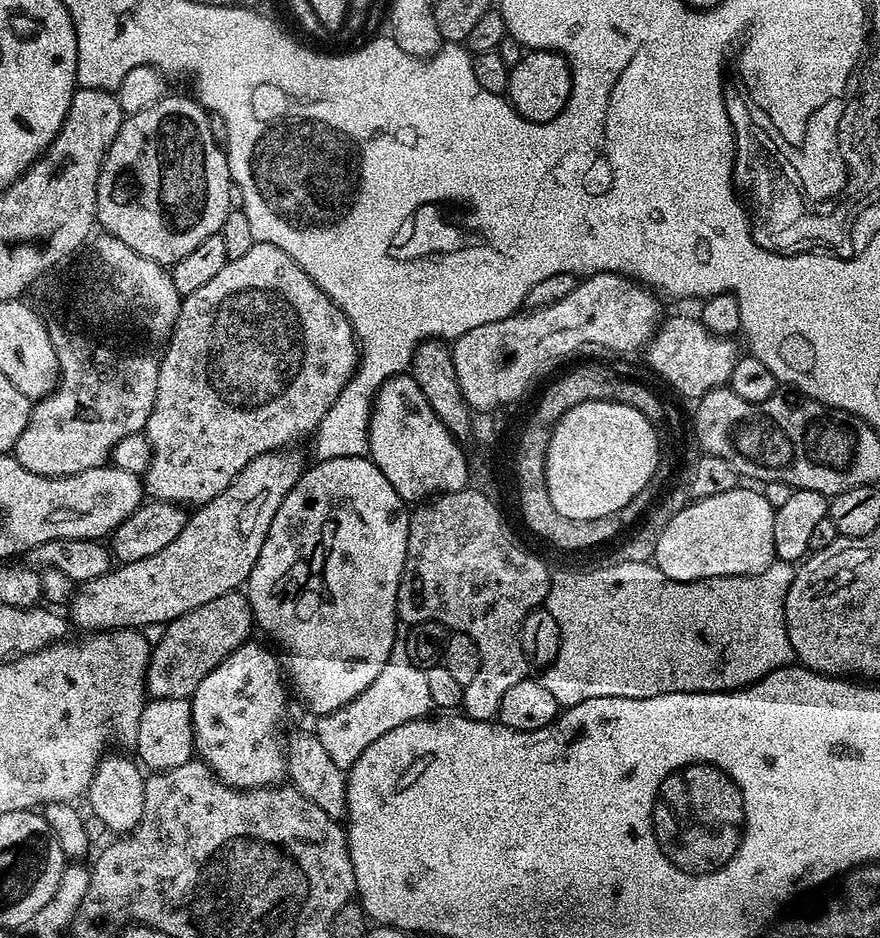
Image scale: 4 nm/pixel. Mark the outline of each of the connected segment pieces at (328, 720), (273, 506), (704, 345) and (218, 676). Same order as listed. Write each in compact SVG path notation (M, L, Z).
M397 638L392 647L390 658L382 668L382 674L370 684L358 698L354 698L344 708L319 717L315 721L314 734L326 754L338 767L347 770L370 745L378 742L384 734L390 734L398 726L411 720L423 720L433 711L430 686L426 682L426 671L408 657L408 646L403 639Z
M277 450L255 456L236 477L210 501L189 515L188 524L158 554L138 562L120 564L105 576L83 581L70 601L70 620L88 634L105 630L144 630L147 624L167 625L182 614L227 592L235 592L247 581L254 562L266 542L270 522L282 506L282 498L306 471L304 456L296 450Z
M672 316L661 319L651 340L643 349L644 360L673 388L684 396L699 398L710 390L727 385L730 370L734 370L734 362L738 351L731 339L715 336L707 332L699 319L688 316Z
M246 642L238 646L238 650L234 650L221 664L214 666L214 670L210 670L210 674L206 674L202 682L198 682L196 691L190 697L195 751L199 759L215 772L219 780L244 790L279 785L288 770L285 745L283 748L276 737L280 732L280 723L284 720L284 711L288 708L288 696L284 693L286 680L285 677L284 680L280 677L282 664L281 661L280 664L276 661L276 656L270 649L252 643Z

